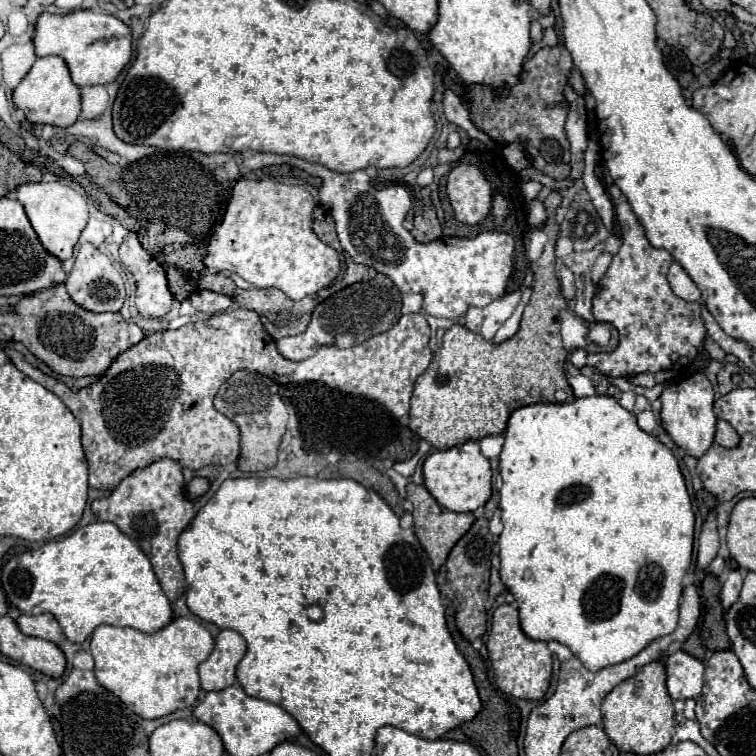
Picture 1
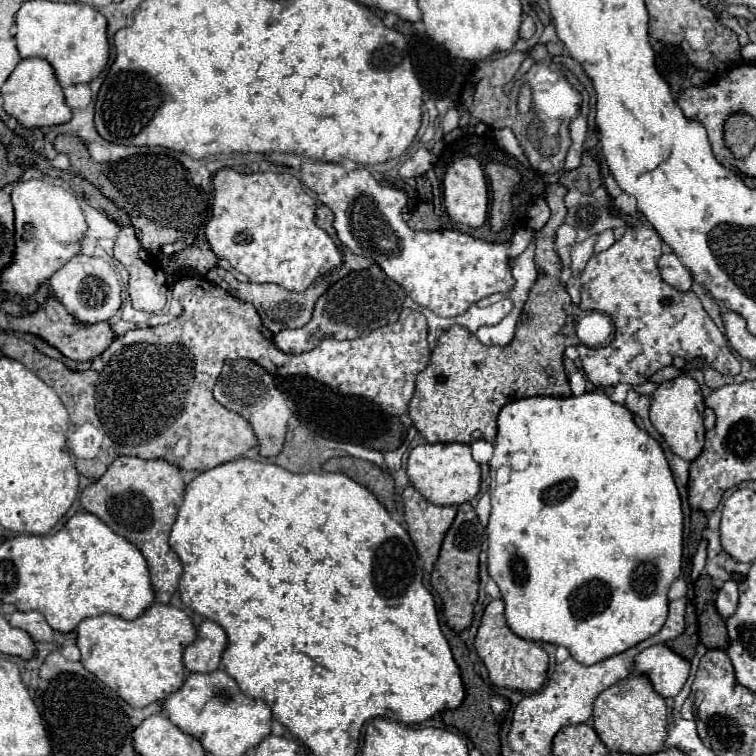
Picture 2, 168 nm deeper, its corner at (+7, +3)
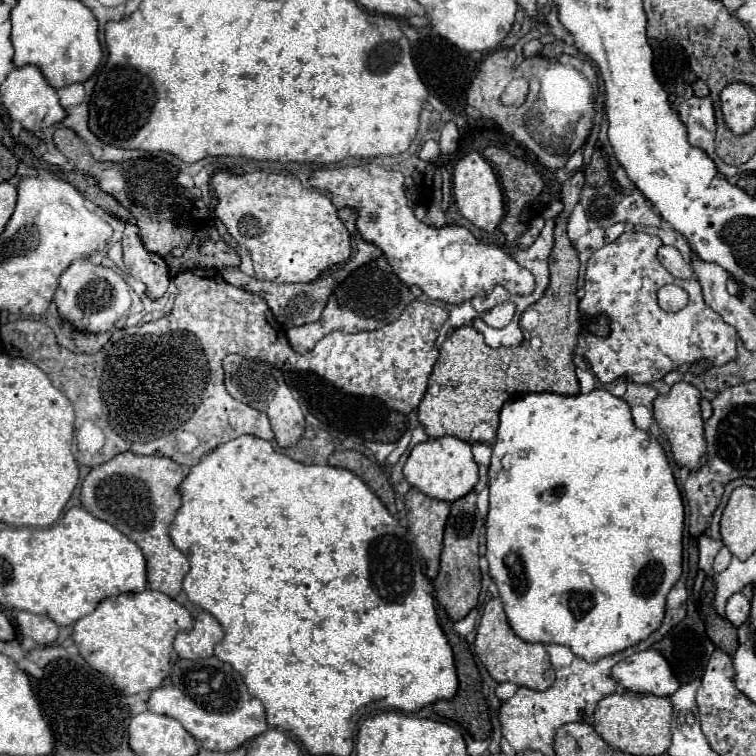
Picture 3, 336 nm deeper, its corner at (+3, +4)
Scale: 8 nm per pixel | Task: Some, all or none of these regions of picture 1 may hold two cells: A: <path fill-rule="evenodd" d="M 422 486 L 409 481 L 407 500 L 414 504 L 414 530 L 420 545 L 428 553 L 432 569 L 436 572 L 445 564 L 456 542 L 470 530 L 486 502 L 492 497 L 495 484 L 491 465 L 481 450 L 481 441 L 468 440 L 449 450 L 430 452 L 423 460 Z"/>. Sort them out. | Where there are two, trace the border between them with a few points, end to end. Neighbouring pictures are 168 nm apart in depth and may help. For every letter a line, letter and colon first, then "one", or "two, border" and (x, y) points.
A: two, border (423, 484), (427, 491), (447, 509), (459, 512), (472, 511), (475, 513)

